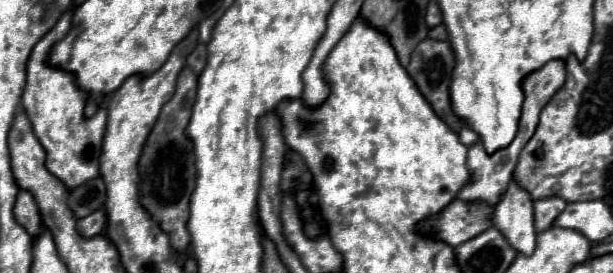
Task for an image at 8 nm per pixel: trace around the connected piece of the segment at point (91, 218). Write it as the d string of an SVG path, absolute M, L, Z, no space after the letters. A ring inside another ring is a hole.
M95 210L95 214L89 214L87 218L79 218L77 220L77 230L85 238L91 238L91 236L97 236L97 234L101 234L105 230L105 222L107 222L105 212L103 210Z

